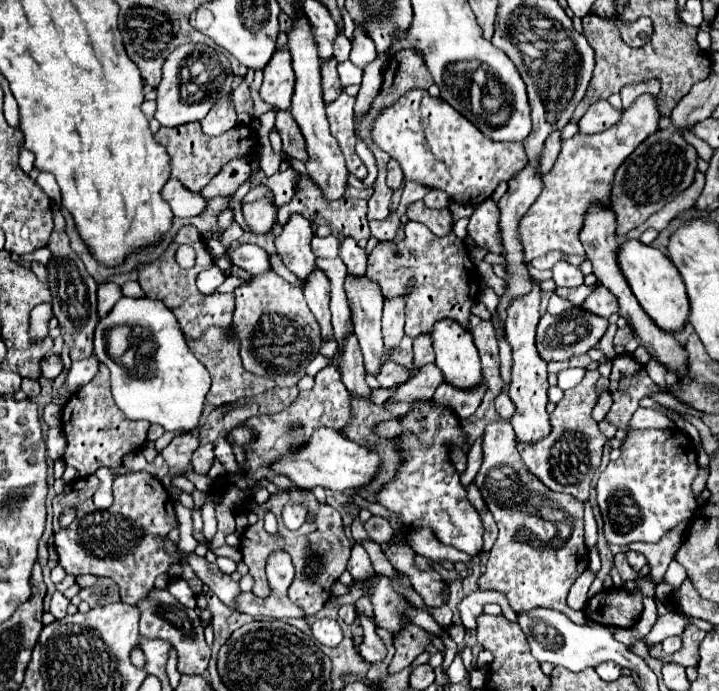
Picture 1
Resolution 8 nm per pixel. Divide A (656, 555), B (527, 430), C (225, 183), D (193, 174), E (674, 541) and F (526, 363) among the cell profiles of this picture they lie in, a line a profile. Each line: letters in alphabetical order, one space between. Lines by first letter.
A E
B F
C
D

